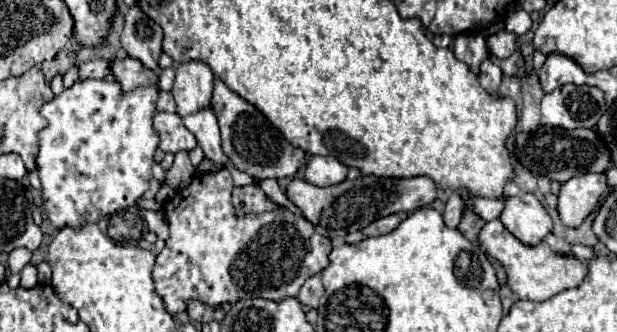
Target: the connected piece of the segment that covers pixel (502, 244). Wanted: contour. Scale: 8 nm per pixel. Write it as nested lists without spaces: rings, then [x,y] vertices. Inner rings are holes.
[[[492,220],[482,228],[480,244],[488,256],[496,258],[504,266],[504,270],[508,274],[508,286],[522,300],[534,300],[534,302],[548,300],[550,296],[554,296],[562,290],[580,286],[588,274],[588,266],[582,260],[578,260],[576,256],[554,252],[546,244],[546,240],[542,240],[540,244],[532,244],[532,246],[524,244],[514,234],[510,234],[500,220]]]

